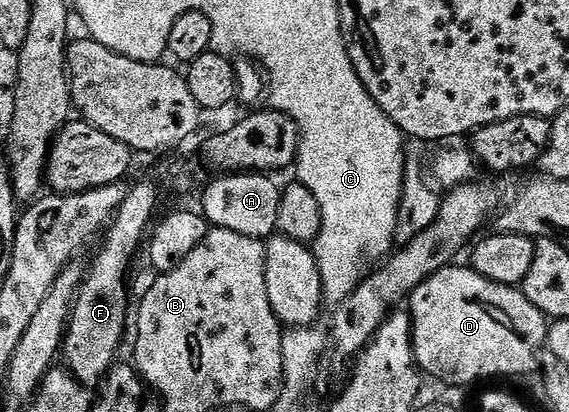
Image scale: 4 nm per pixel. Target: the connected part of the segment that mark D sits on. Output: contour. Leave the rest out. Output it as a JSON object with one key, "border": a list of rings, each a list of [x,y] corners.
{"border":[[[452,265],[433,273],[416,289],[409,300],[411,339],[416,362],[424,376],[432,375],[443,383],[467,387],[478,379],[495,379],[498,375],[527,375],[538,368],[549,343],[549,320],[523,296],[519,287],[506,287],[489,281],[470,266]]]}

